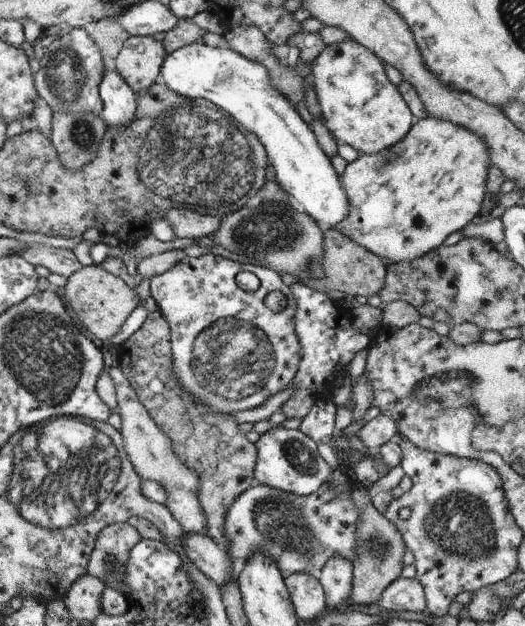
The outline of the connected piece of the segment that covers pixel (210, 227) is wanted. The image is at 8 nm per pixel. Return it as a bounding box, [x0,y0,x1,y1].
[165,206,221,240]

